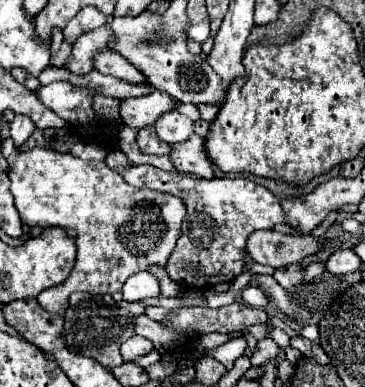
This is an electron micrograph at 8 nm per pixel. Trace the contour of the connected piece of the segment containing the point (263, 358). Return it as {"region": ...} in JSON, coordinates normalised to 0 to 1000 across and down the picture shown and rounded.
{"region":[[[740,871],[707,881],[707,891],[701,891],[701,902],[696,902],[696,948],[712,948],[712,943],[723,943],[729,933],[756,928],[762,912],[767,912],[767,897],[762,897]]]}

